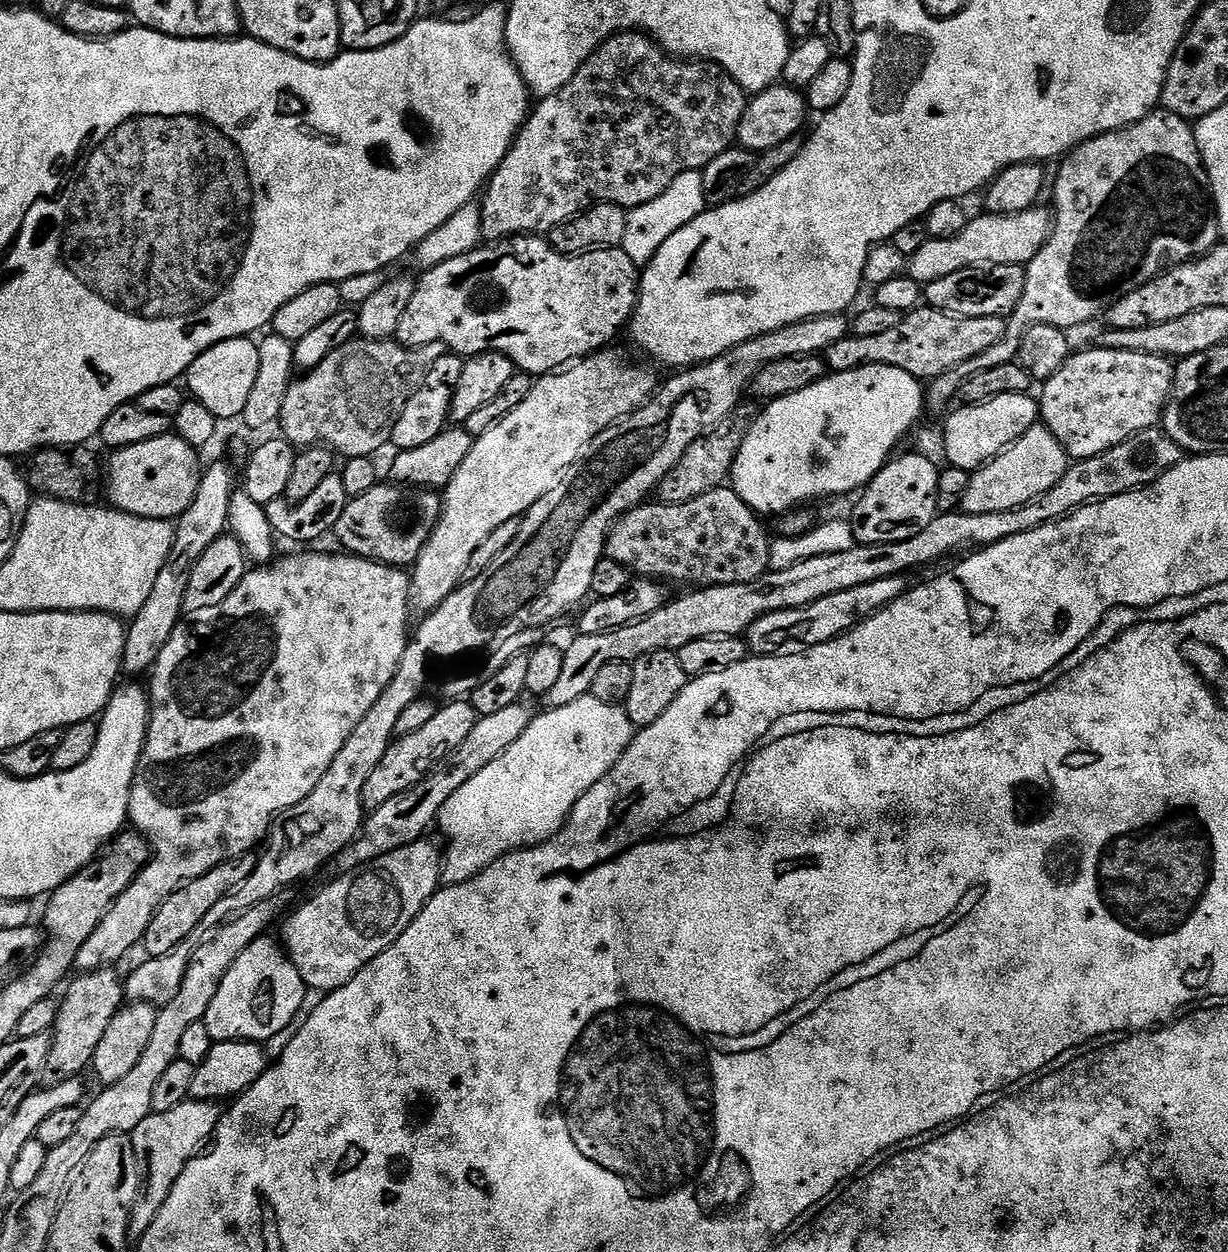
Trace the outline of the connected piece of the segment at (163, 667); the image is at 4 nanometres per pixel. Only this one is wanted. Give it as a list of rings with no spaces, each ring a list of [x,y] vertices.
[[[304,550],[301,551],[304,552],[301,556],[288,556],[285,560],[277,559],[267,566],[253,567],[253,572],[252,569],[245,571],[242,582],[238,582],[238,586],[219,606],[219,615],[224,615],[224,620],[218,621],[216,628],[209,630],[208,636],[200,636],[196,640],[194,629],[181,626],[174,630],[174,634],[170,634],[170,642],[162,646],[162,654],[158,654],[158,662],[150,673],[152,685],[147,685],[146,688],[150,697],[146,742],[132,779],[132,788],[128,791],[128,818],[131,827],[148,839],[152,858],[136,875],[134,882],[130,882],[127,890],[116,899],[114,906],[110,906],[106,918],[102,918],[94,934],[90,934],[86,942],[82,942],[82,950],[78,950],[75,962],[75,967],[80,968],[81,973],[98,972],[109,966],[116,966],[112,964],[118,963],[135,944],[136,947],[143,945],[146,926],[150,926],[154,914],[160,909],[162,902],[170,898],[170,894],[174,894],[194,878],[202,878],[202,874],[212,868],[225,864],[236,856],[251,853],[252,847],[256,843],[259,845],[267,837],[273,819],[290,806],[302,802],[302,798],[306,798],[306,794],[310,794],[310,790],[318,786],[322,774],[326,774],[330,762],[334,762],[346,738],[354,734],[358,722],[366,718],[370,706],[374,706],[382,690],[390,686],[410,639],[408,612],[410,613],[412,581],[409,573],[390,564],[365,560],[362,556],[327,556],[324,552],[312,551],[316,550]]]

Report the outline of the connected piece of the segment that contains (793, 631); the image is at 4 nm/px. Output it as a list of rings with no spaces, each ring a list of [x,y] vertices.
[[[904,576],[882,578],[878,582],[866,582],[866,586],[854,586],[854,590],[842,590],[842,594],[830,594],[830,598],[822,598],[805,608],[766,614],[748,627],[746,643],[749,653],[752,656],[778,656],[789,646],[812,648],[816,644],[830,642],[904,595],[910,587],[906,581]]]

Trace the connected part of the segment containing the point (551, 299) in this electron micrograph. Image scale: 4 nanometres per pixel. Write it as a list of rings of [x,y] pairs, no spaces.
[[[539,235],[534,236],[510,236],[506,240],[485,243],[472,252],[450,258],[450,262],[442,262],[438,266],[427,269],[424,277],[416,280],[414,298],[410,298],[410,306],[406,306],[406,314],[402,314],[402,322],[398,326],[395,339],[405,348],[417,348],[423,344],[442,344],[445,349],[451,350],[455,355],[477,356],[483,352],[497,352],[506,358],[510,358],[517,369],[527,372],[533,377],[539,378],[563,369],[573,362],[579,361],[585,356],[590,356],[609,347],[608,344],[620,331],[625,331],[626,325],[632,319],[632,311],[636,308],[636,301],[640,295],[640,277],[638,265],[624,253],[623,247],[619,248],[595,248],[592,252],[582,252],[578,256],[563,256],[555,252],[547,239]]]

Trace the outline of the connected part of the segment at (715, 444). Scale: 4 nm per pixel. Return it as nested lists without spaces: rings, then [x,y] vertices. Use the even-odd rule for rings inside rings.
[[[741,403],[735,412],[722,418],[718,426],[696,439],[690,450],[682,454],[674,470],[670,470],[670,474],[666,474],[666,478],[662,478],[662,482],[656,487],[654,496],[659,503],[682,506],[682,502],[694,502],[694,498],[702,498],[702,494],[710,494],[710,490],[723,488],[729,483],[738,450],[742,450],[742,442],[758,415],[758,408],[755,408],[757,405],[752,404]]]

